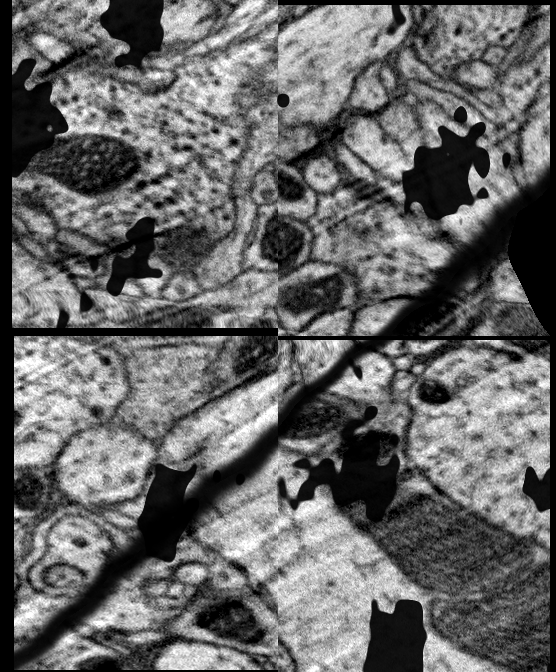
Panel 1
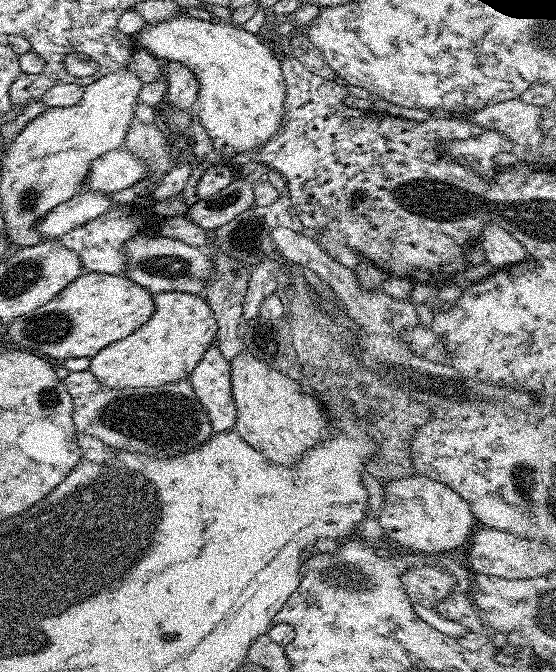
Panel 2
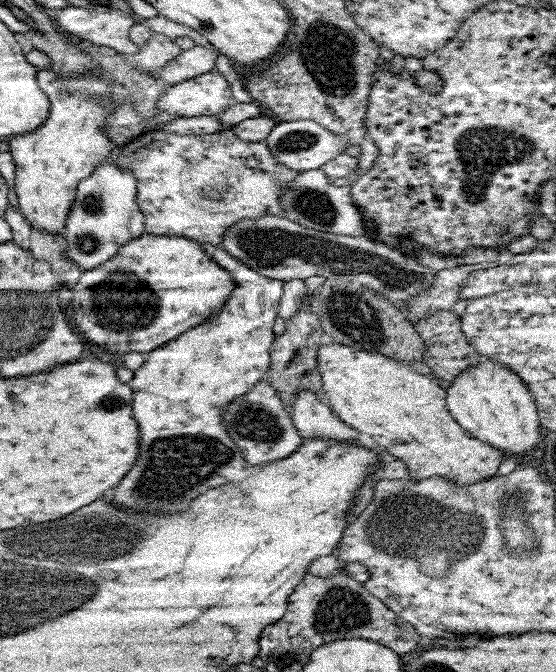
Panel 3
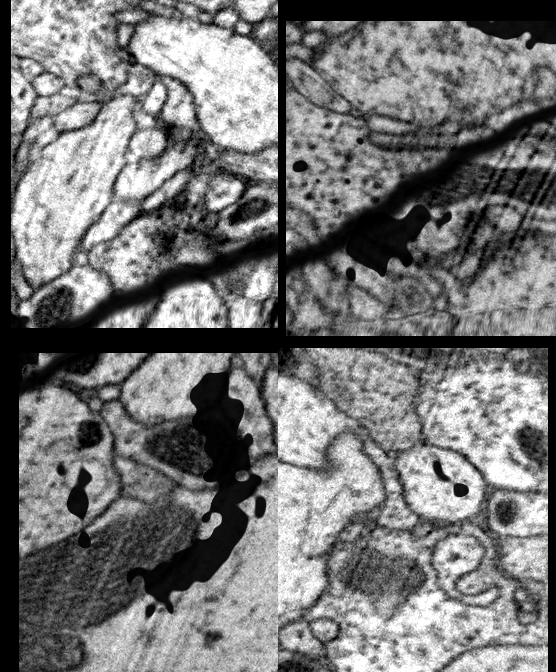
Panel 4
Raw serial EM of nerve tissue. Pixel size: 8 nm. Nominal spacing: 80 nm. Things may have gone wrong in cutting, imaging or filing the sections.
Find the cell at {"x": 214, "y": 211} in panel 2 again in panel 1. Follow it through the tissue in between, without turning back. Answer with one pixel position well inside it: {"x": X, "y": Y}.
{"x": 283, "y": 190}

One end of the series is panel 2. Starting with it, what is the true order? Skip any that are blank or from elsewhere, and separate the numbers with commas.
2, 4, 1, 3

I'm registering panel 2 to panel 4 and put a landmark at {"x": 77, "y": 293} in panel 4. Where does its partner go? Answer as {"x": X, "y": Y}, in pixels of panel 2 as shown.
{"x": 51, "y": 262}

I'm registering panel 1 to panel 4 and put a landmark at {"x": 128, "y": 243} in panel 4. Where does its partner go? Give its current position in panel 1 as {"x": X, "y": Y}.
{"x": 419, "y": 243}

